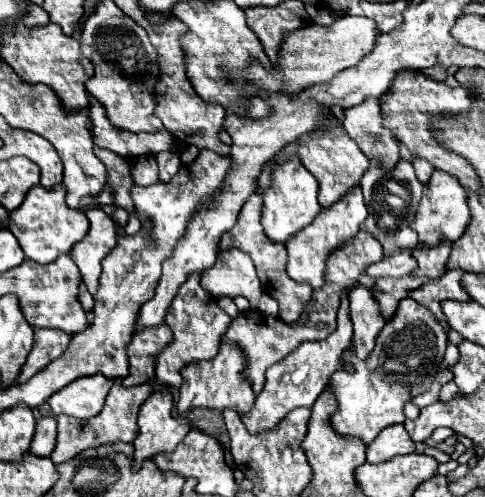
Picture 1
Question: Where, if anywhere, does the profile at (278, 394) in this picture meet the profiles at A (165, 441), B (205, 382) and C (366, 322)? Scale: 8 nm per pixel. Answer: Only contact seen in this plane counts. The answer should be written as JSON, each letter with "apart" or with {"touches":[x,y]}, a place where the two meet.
{"A":"apart","B":{"touches":[252,406]},"C":{"touches":[349,317]}}

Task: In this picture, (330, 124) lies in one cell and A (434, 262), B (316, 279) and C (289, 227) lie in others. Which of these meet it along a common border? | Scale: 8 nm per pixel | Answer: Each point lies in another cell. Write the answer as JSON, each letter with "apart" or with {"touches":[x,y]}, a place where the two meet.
{"A":"apart","B":{"touches":[340,198]},"C":{"touches":[314,177]}}

